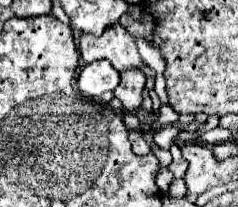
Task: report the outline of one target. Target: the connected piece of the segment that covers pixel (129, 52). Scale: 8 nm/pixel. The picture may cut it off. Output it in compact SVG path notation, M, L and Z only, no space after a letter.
M114 23L114 27L110 27L102 37L82 33L80 55L84 63L106 59L120 73L128 69L142 69L146 77L156 77L156 71L142 61L134 37L120 23Z

